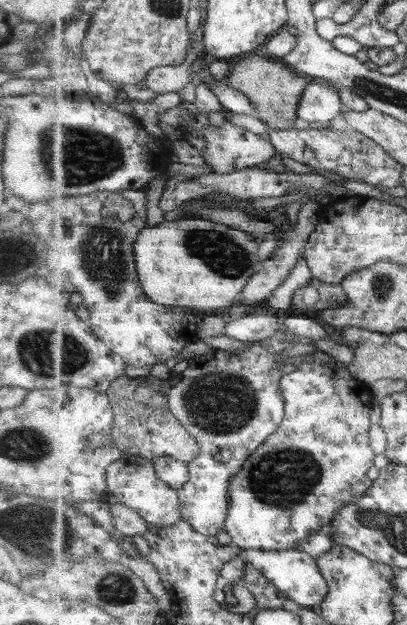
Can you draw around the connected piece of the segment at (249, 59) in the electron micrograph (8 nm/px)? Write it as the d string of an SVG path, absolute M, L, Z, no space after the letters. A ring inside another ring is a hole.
M261 51L248 54L233 64L227 82L247 95L258 110L258 118L264 121L268 130L292 130L297 122L298 108L303 93L310 83L307 78L299 76L297 71L287 67L280 59L269 57Z

